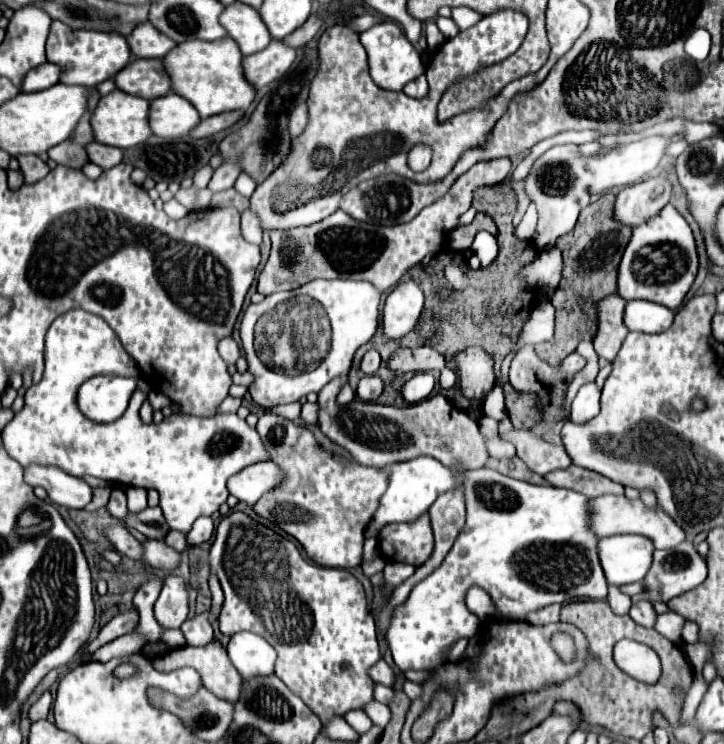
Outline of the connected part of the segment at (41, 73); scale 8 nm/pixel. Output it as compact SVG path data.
M43 63L29 71L27 79L23 81L23 91L33 93L33 91L47 89L51 85L57 85L57 83L59 83L59 67L55 67L53 63Z

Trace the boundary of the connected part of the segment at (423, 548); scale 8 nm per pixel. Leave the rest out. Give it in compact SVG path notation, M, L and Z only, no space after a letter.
M429 515L413 523L395 523L379 533L379 551L389 561L405 561L415 567L423 565L433 551L433 531Z

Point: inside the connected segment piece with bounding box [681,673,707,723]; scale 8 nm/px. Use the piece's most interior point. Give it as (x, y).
(699, 686)

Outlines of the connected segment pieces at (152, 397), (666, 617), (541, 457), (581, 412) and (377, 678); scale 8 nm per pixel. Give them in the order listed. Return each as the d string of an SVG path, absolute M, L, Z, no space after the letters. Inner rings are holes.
M152 390L148 394L148 401L154 410L161 410L171 404L170 399L159 391Z
M671 611L671 613L663 613L663 615L657 617L655 629L657 629L663 637L679 643L679 641L681 641L683 623L685 623L685 619L683 619L679 613L673 613L673 611Z
M511 429L509 443L515 445L519 459L539 475L547 475L553 469L567 469L571 465L563 445L551 445L527 429Z
M595 381L585 383L579 387L573 403L571 403L571 421L575 423L587 423L599 413L599 397L601 389Z
M381 659L375 667L369 669L369 675L371 675L371 679L373 679L375 683L387 685L387 687L391 687L391 685L395 683L395 673L393 673L393 669L391 669L383 659Z

